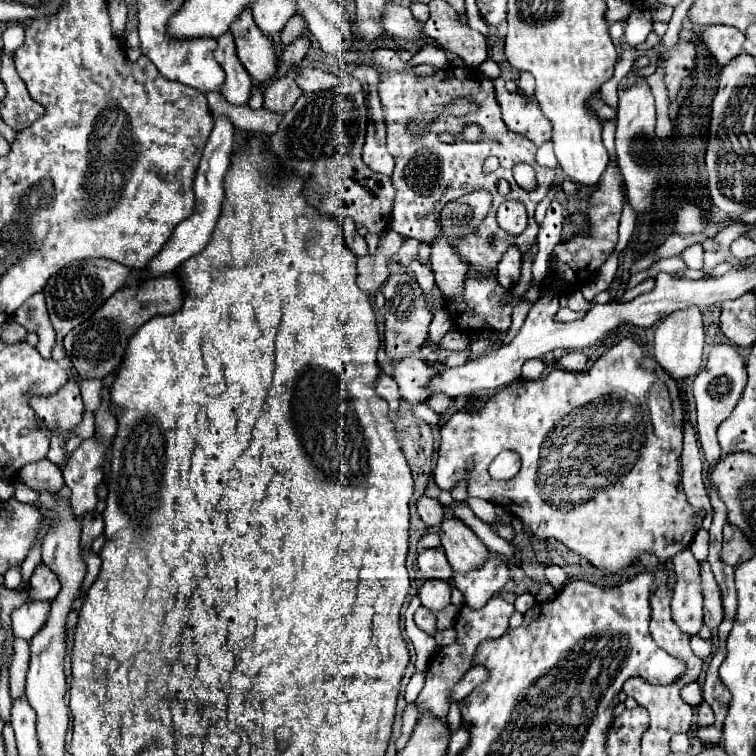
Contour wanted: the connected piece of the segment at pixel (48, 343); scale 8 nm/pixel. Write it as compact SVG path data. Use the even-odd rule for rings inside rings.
M36 293L28 301L24 301L14 313L14 321L22 325L26 331L34 331L38 335L38 353L44 359L50 359L50 353L56 343L56 335L52 331L52 323L48 323L48 315L44 311L44 295Z

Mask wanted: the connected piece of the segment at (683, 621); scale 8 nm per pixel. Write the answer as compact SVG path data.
M690 549L680 551L674 559L676 587L672 595L672 619L686 635L698 635L702 629L702 595L700 567Z

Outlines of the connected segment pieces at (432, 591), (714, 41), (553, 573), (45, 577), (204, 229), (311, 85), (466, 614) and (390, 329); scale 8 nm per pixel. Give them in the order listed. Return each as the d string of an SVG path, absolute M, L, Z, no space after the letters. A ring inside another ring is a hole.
M428 579L418 589L418 597L426 609L436 613L450 605L450 583L444 583L442 579Z
M712 25L704 27L700 41L706 45L710 57L724 67L730 59L734 59L742 51L744 43L744 33L736 31L736 27L726 27L726 25Z
M550 565L550 567L546 567L546 579L548 579L548 583L550 585L554 585L556 589L562 589L562 585L568 585L568 573L562 569L562 567L558 567L558 565Z
M38 565L30 585L28 585L28 599L30 601L52 601L60 593L60 581L56 573L44 565Z
M220 115L220 117L214 117L214 129L208 137L208 143L204 147L204 153L202 153L202 161L198 165L198 171L196 171L196 179L194 179L194 195L196 195L196 207L194 207L194 213L184 219L172 233L172 237L166 241L166 245L160 249L160 255L154 255L154 259L148 263L148 277L162 277L170 271L174 271L180 263L184 263L186 259L190 259L192 255L200 253L208 241L212 239L212 231L214 231L214 225L216 225L216 219L220 217L220 207L222 207L222 201L224 201L224 187L222 187L222 181L224 181L224 175L230 167L230 153L232 153L232 143L234 143L234 127L230 123L228 117Z
M306 67L298 73L296 83L304 93L312 93L312 91L324 91L324 89L338 87L340 79L334 73L324 71L320 67Z
M492 597L484 609L480 611L468 611L468 607L462 607L456 621L454 621L454 629L458 631L458 637L452 645L442 647L436 655L436 659L432 661L432 665L428 667L426 673L426 681L424 687L416 699L418 711L420 715L432 715L436 719L444 719L450 707L450 691L452 687L462 679L462 675L472 669L472 659L476 655L476 647L480 641L486 639L498 639L500 635L504 635L504 631L508 629L508 619L514 613L514 605L510 605L508 601L504 601L502 597Z
M396 263L392 273L394 275L382 287L382 293L386 297L386 305L384 305L384 325L386 325L384 349L386 349L388 359L398 363L398 361L406 359L412 351L420 349L428 341L428 325L432 321L432 313L428 309L428 303L426 303L426 297L424 297L420 285L408 273L402 273L402 265Z

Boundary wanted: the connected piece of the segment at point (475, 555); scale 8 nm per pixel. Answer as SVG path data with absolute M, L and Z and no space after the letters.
M456 517L442 521L440 539L454 573L468 573L480 569L488 561L490 551L486 549L486 545L476 537L470 527L466 527Z

